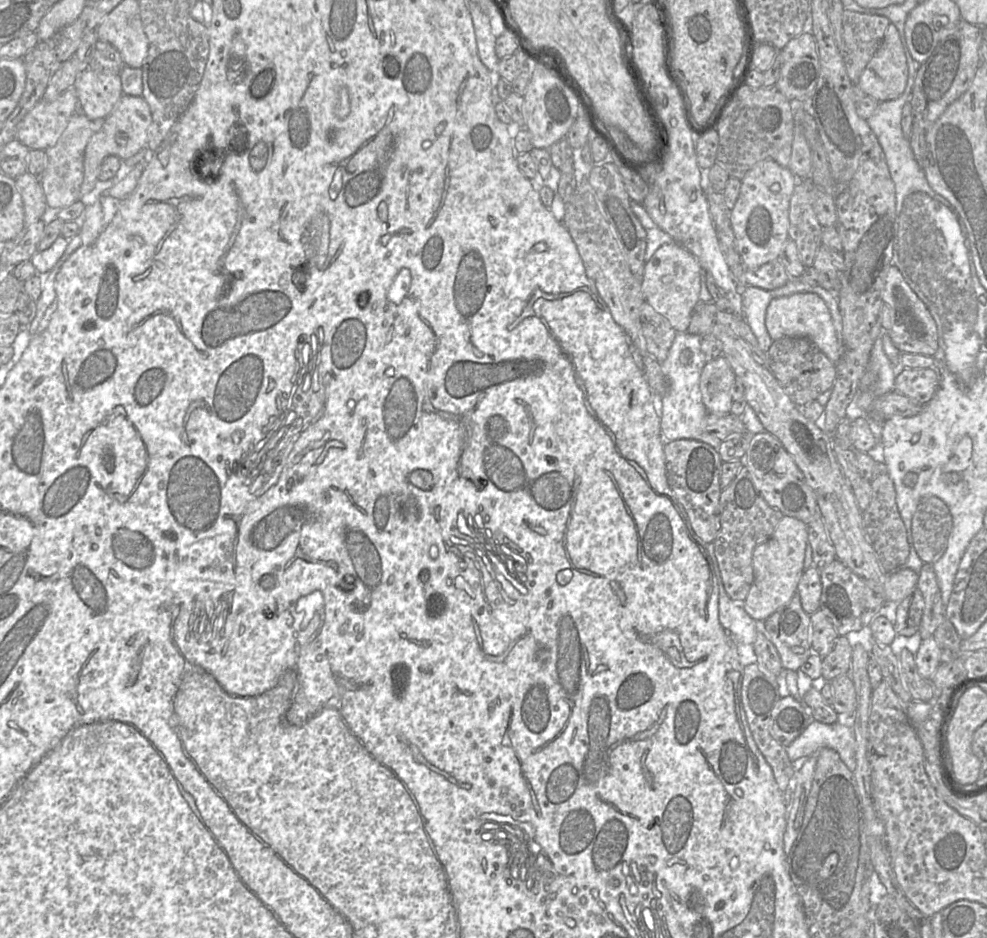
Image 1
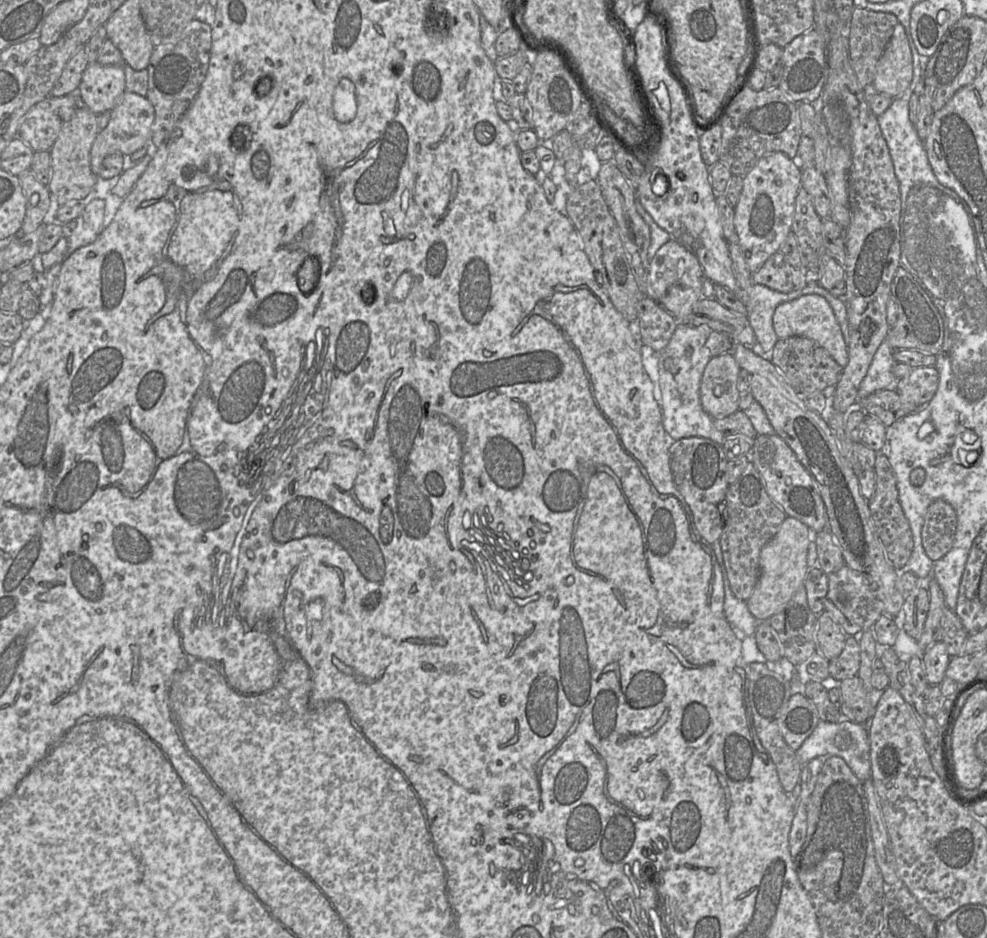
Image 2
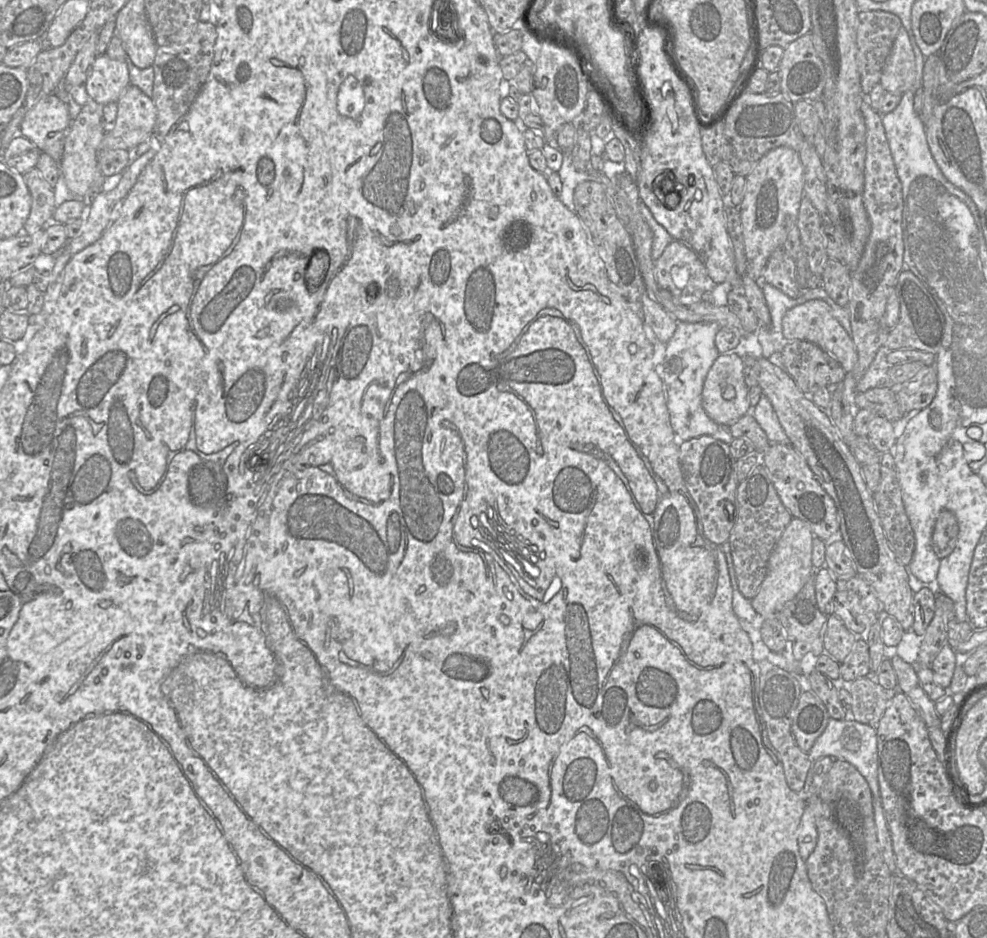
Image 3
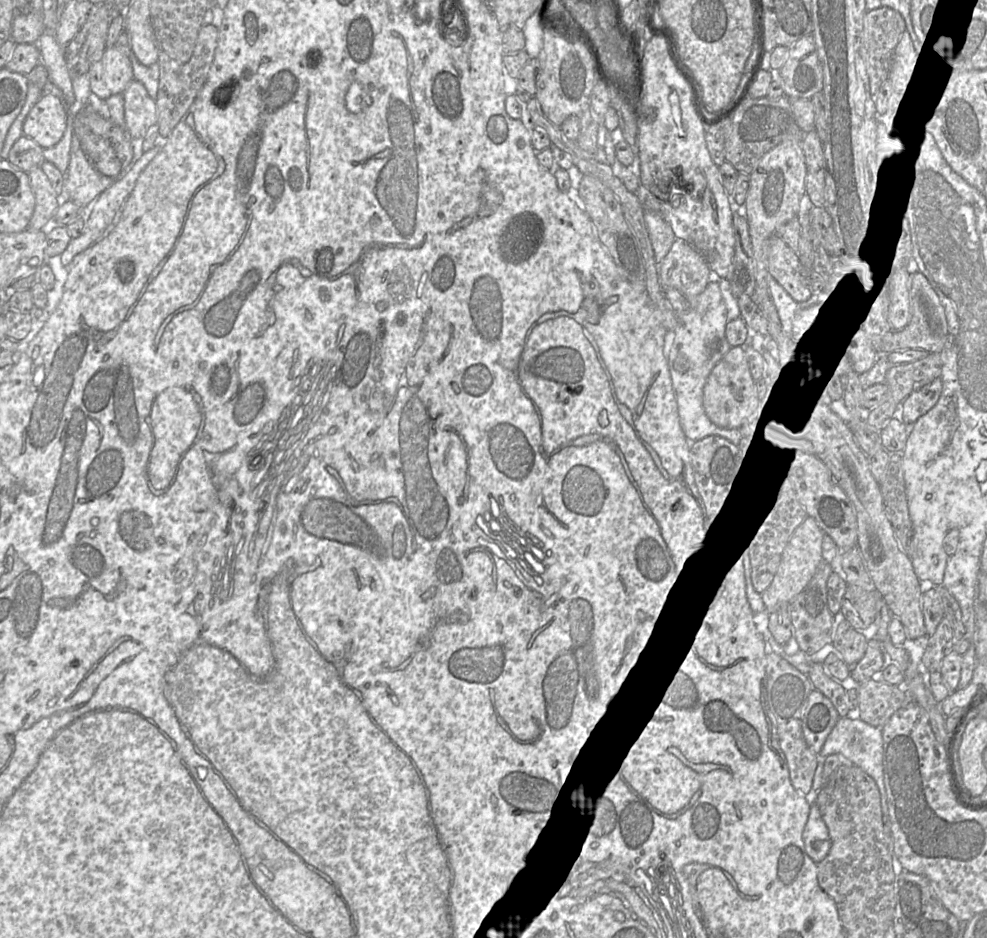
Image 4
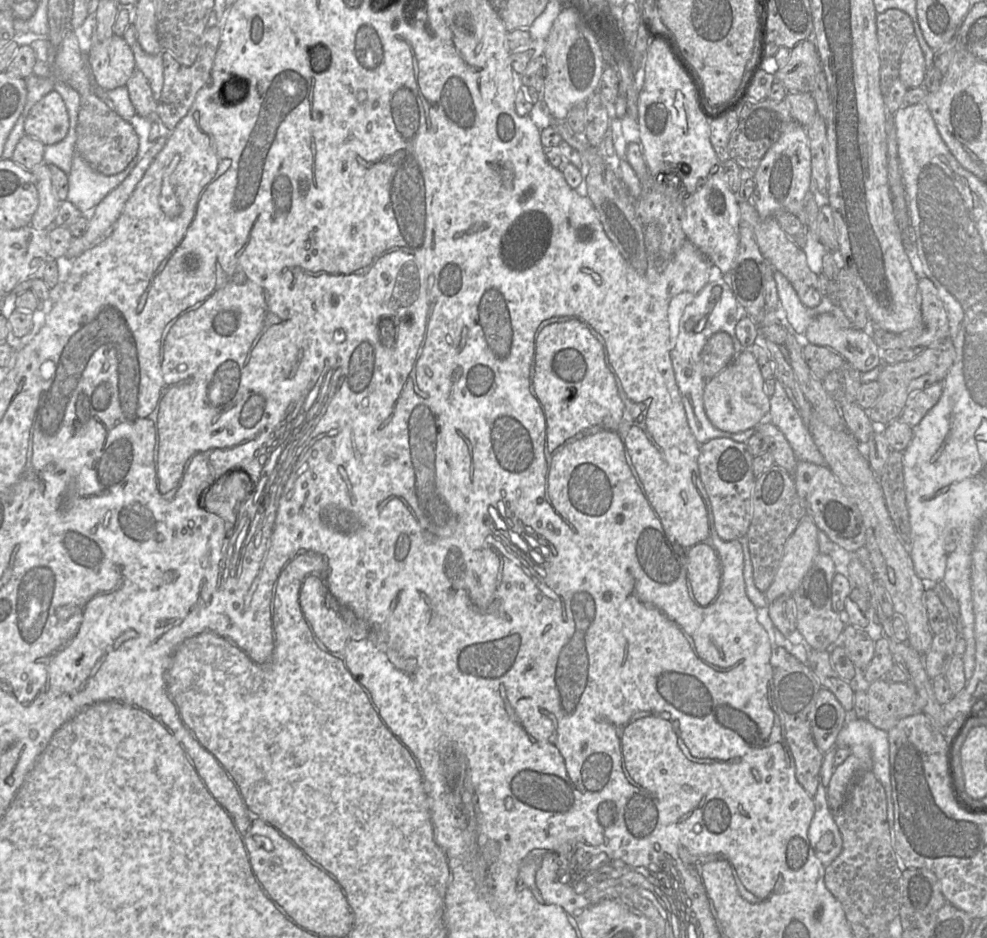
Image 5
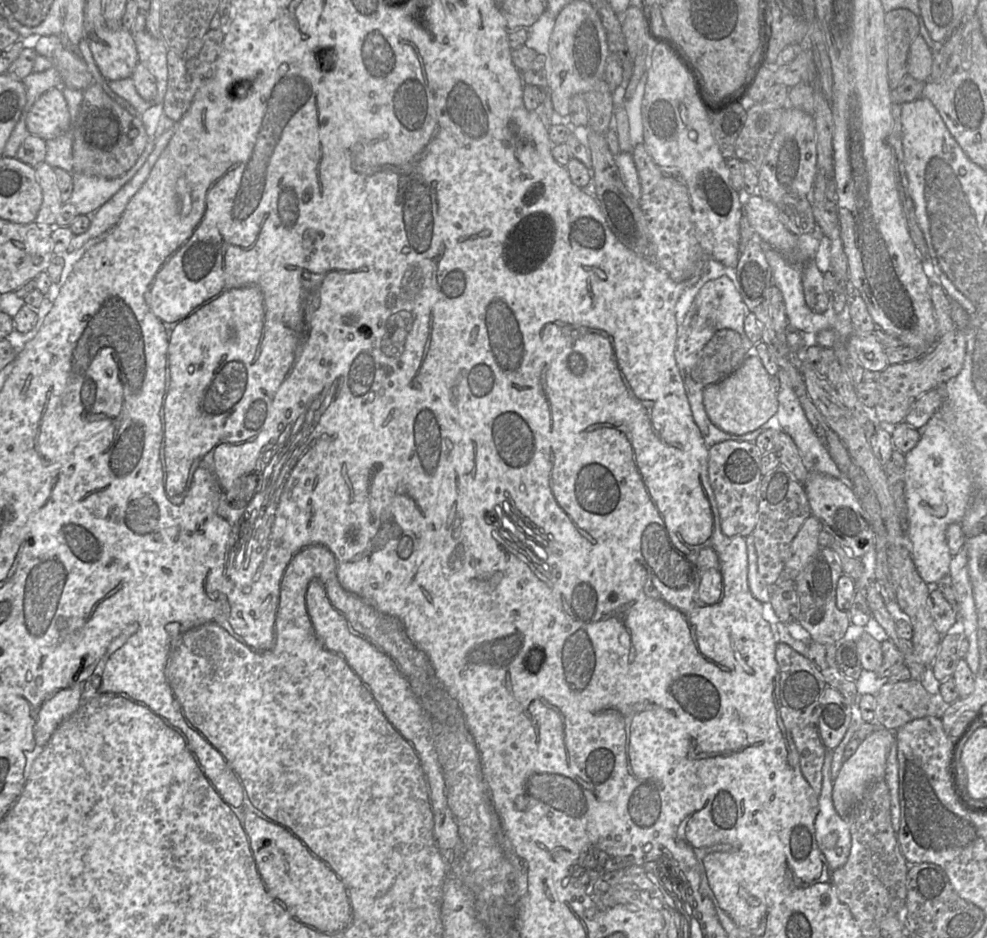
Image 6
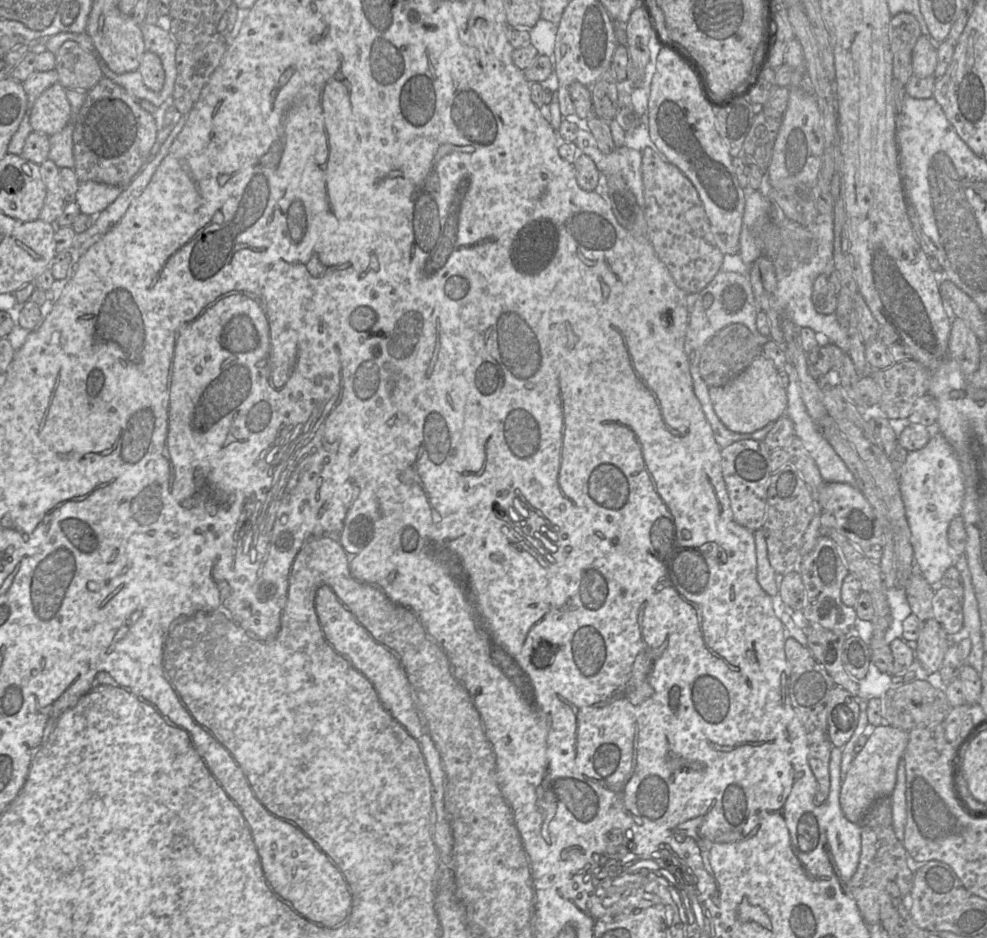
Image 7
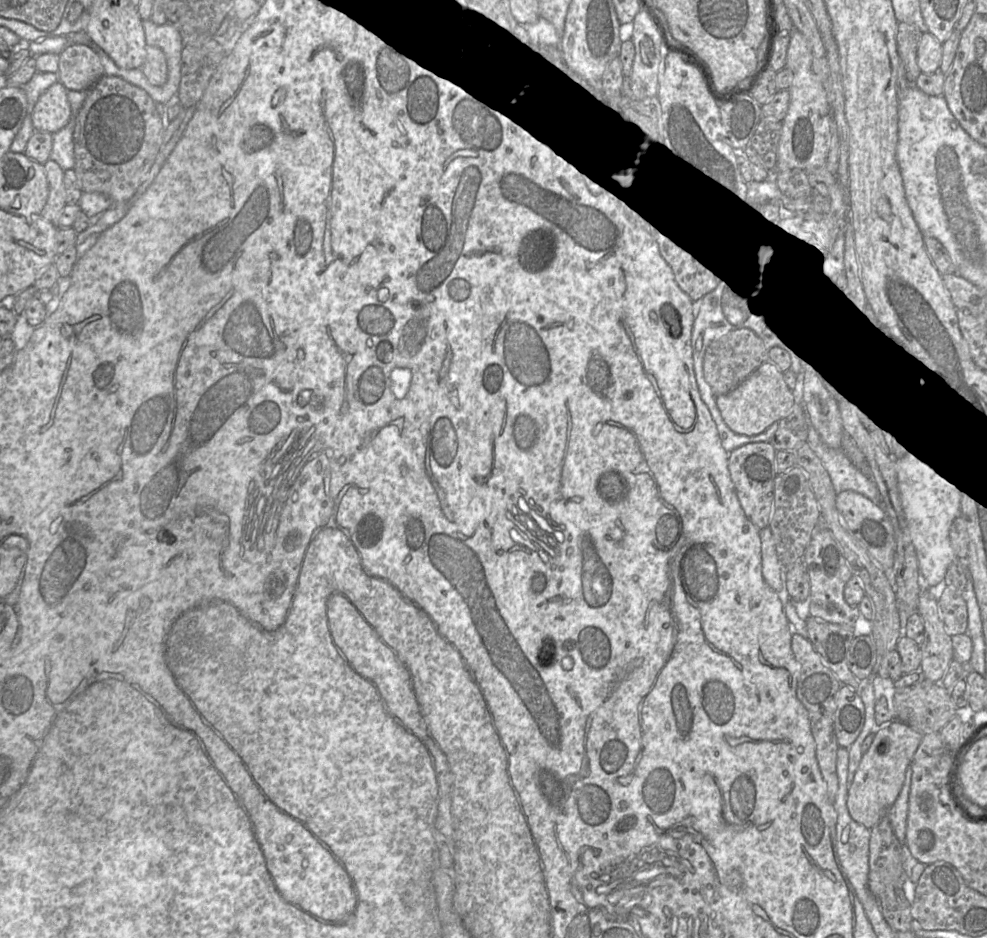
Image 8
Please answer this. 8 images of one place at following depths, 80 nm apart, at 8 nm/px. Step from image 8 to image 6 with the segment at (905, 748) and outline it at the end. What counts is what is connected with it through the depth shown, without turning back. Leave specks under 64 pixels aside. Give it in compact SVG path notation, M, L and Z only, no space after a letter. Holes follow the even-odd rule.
M877 727L861 742L852 757L844 761L836 779L833 781L832 789L833 805L841 817L847 816L853 805L861 798L866 788L873 781L884 780L887 756L894 740L894 731Z

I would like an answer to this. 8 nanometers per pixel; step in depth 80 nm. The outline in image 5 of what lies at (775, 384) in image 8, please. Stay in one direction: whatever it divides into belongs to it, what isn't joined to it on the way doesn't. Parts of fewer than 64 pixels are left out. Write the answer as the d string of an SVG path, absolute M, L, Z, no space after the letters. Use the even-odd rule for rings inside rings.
M745 350L736 354L734 360L705 386L703 401L710 422L729 433L740 433L763 423L770 411L770 397L764 392L764 383L755 356Z

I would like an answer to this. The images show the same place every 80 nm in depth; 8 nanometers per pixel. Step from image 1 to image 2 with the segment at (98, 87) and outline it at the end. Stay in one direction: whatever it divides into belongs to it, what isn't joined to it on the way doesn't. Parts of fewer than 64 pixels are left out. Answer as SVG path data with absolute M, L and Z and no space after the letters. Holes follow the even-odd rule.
M88 65L78 87L80 96L96 115L111 111L126 91L125 72L121 66Z

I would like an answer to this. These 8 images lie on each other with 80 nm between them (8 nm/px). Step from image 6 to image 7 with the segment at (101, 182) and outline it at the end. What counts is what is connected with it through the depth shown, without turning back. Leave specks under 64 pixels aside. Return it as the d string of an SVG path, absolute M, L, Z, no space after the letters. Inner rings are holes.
M95 181L80 182L76 193L75 202L79 205L81 213L93 217L93 223L94 223L94 217L97 216L102 211L104 211L111 203L113 203L116 200L116 198L121 194L124 188L125 187L113 186L113 185L108 185L108 184L99 183Z

